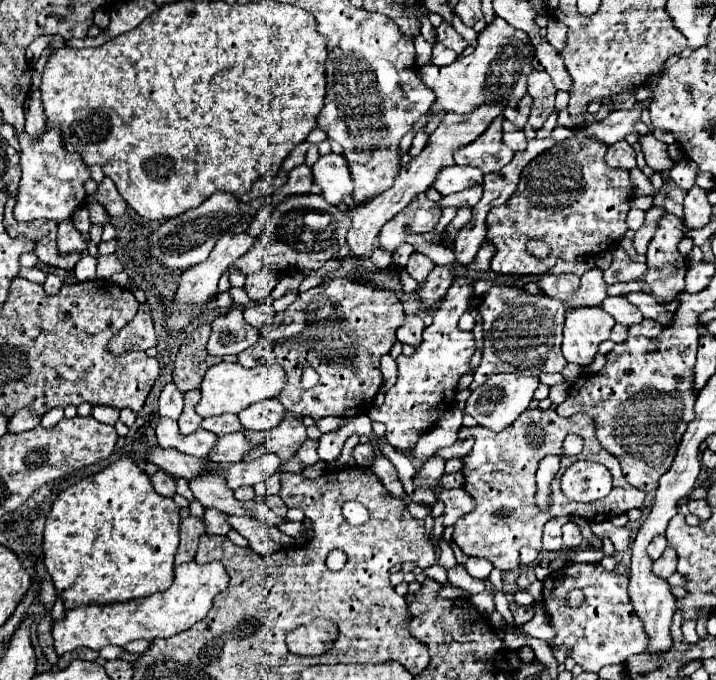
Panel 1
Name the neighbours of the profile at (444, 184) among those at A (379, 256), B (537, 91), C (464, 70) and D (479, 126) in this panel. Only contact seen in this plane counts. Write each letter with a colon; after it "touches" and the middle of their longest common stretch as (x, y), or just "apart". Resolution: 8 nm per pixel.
A: apart
B: apart
C: apart
D: touches (439, 170)

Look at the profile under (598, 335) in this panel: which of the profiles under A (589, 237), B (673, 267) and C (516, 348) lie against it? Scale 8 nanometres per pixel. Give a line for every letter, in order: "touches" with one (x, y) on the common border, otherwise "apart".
A: apart
B: apart
C: touches (562, 337)

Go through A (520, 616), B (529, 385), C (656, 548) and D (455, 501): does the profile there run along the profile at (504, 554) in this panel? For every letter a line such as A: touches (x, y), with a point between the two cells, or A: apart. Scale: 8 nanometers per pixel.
A: apart
B: touches (506, 427)
C: apart
D: touches (472, 507)

